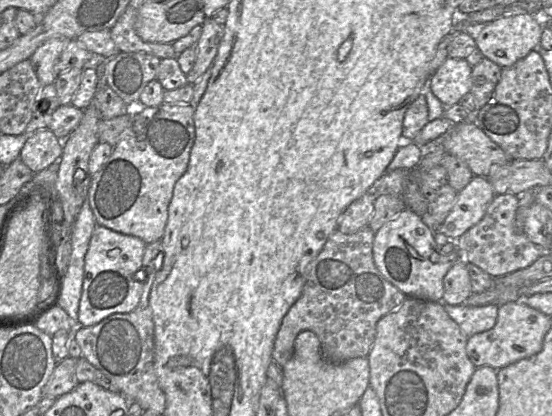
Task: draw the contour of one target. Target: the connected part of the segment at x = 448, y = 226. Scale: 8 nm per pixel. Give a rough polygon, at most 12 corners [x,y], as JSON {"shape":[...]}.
{"shape":[[473,176],[439,231],[456,241],[483,218],[495,195]]}

